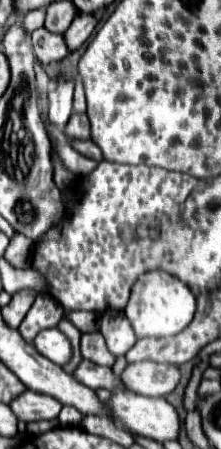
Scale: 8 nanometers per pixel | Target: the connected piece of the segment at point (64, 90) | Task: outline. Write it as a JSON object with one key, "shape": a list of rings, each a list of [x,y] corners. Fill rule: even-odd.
{"shape":[[[60,83],[56,89],[48,91],[48,119],[58,127],[64,129],[72,115],[72,93],[74,93],[74,83]]]}

